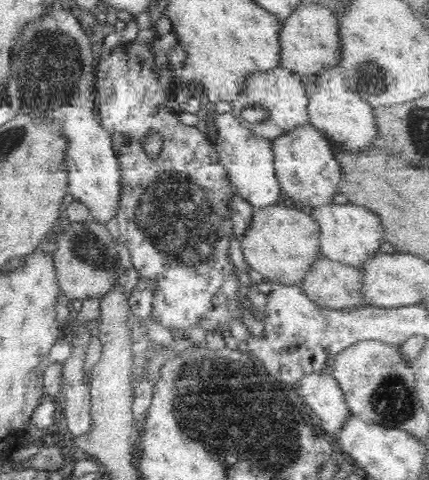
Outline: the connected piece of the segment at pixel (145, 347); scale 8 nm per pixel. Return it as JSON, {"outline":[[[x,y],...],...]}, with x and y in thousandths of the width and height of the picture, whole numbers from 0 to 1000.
{"outline":[[[301,656],[289,669],[298,700],[303,702],[303,731],[308,731],[308,758],[303,760],[303,802],[310,813],[310,835],[315,829],[312,810],[333,794],[345,794],[354,808],[371,798],[380,785],[375,769],[385,756],[399,756],[408,744],[422,744],[431,731],[455,723],[455,715],[441,700],[417,704],[401,717],[385,719],[380,727],[352,708],[343,671],[319,663],[315,656]]]}

